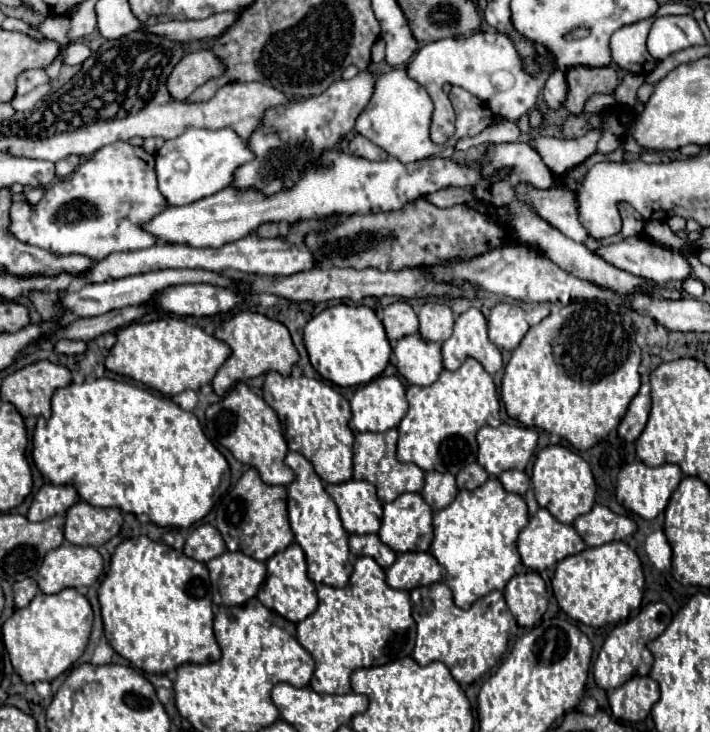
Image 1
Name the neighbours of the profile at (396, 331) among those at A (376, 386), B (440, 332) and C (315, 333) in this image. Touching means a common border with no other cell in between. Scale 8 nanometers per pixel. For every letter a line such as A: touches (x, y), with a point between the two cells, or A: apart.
A: apart
B: touches (418, 320)
C: touches (383, 327)

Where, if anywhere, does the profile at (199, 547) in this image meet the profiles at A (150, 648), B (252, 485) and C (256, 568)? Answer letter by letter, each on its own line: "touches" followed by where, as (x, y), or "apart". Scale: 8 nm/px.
A: touches (194, 558)
B: touches (221, 535)
C: touches (215, 557)

